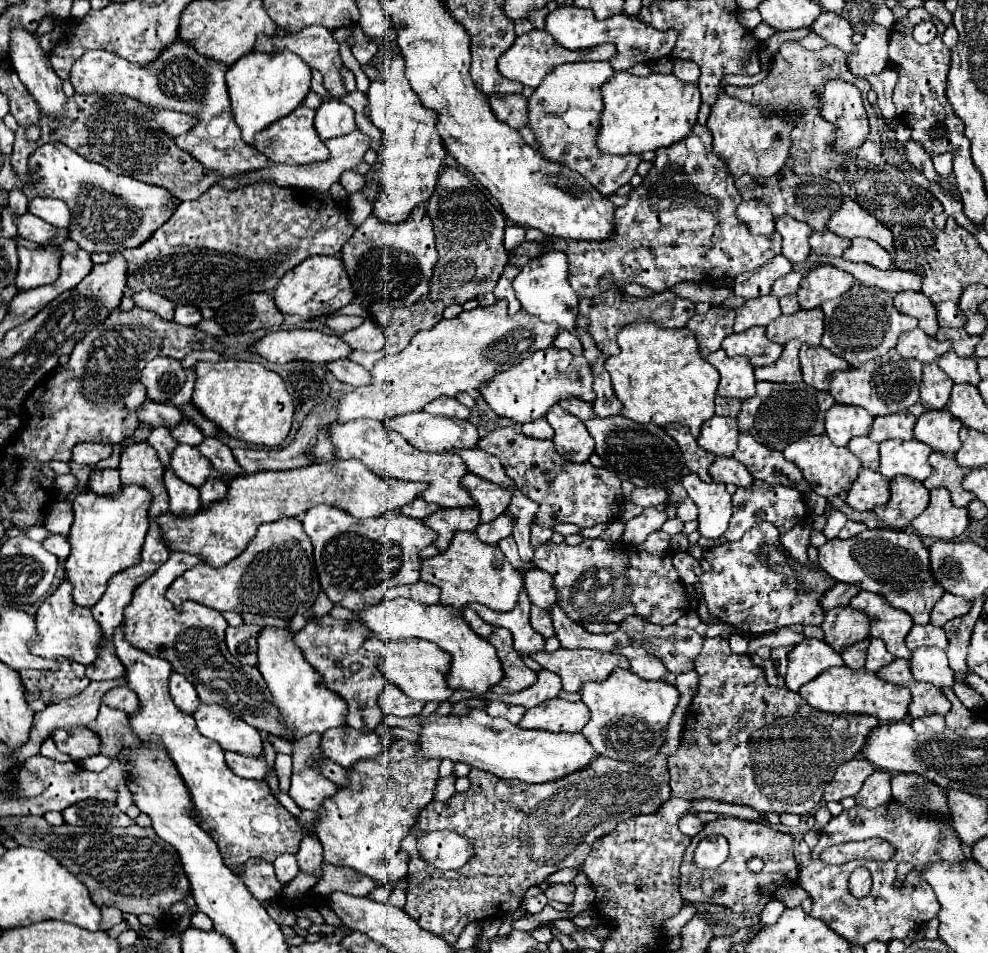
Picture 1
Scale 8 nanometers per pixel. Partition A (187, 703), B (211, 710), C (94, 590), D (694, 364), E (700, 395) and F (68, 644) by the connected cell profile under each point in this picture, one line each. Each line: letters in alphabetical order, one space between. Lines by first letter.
A
B
C
D E
F

